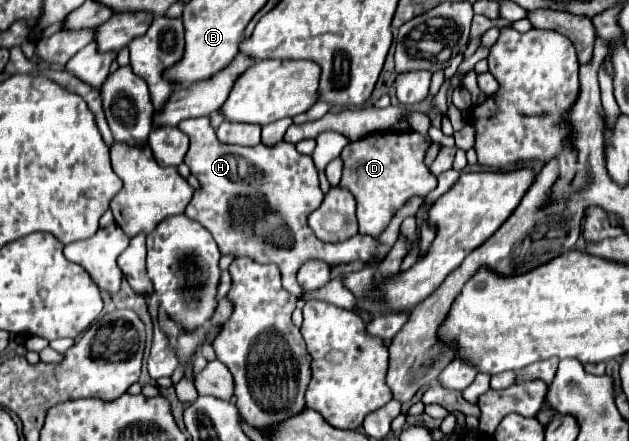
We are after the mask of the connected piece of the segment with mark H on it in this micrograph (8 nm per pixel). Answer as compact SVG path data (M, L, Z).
M206 116L182 120L178 128L190 138L184 164L200 182L184 214L212 234L220 254L248 256L258 264L276 264L284 288L294 296L302 294L296 282L296 272L302 262L322 260L334 266L368 256L368 268L376 268L386 258L386 250L378 238L356 234L344 242L326 244L314 236L308 226L308 214L320 206L324 194L320 192L312 158L300 154L294 144L278 142L272 148L264 144L252 148L224 144L216 138Z

